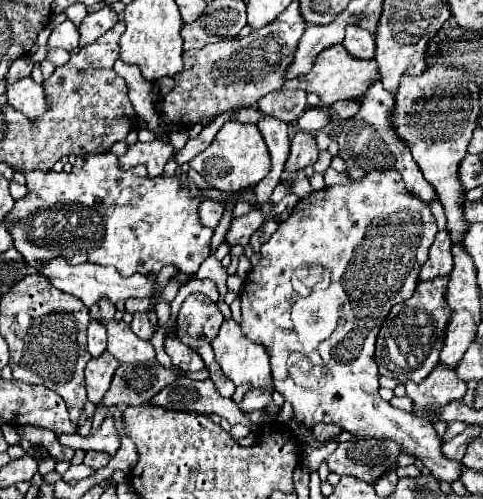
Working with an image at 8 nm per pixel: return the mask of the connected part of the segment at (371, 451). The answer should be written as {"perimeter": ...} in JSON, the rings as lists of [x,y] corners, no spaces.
{"perimeter":[[[351,439],[339,443],[339,447],[329,455],[327,465],[339,475],[355,475],[367,483],[373,483],[379,473],[389,467],[397,467],[397,457],[401,449],[393,441],[377,439]]]}

